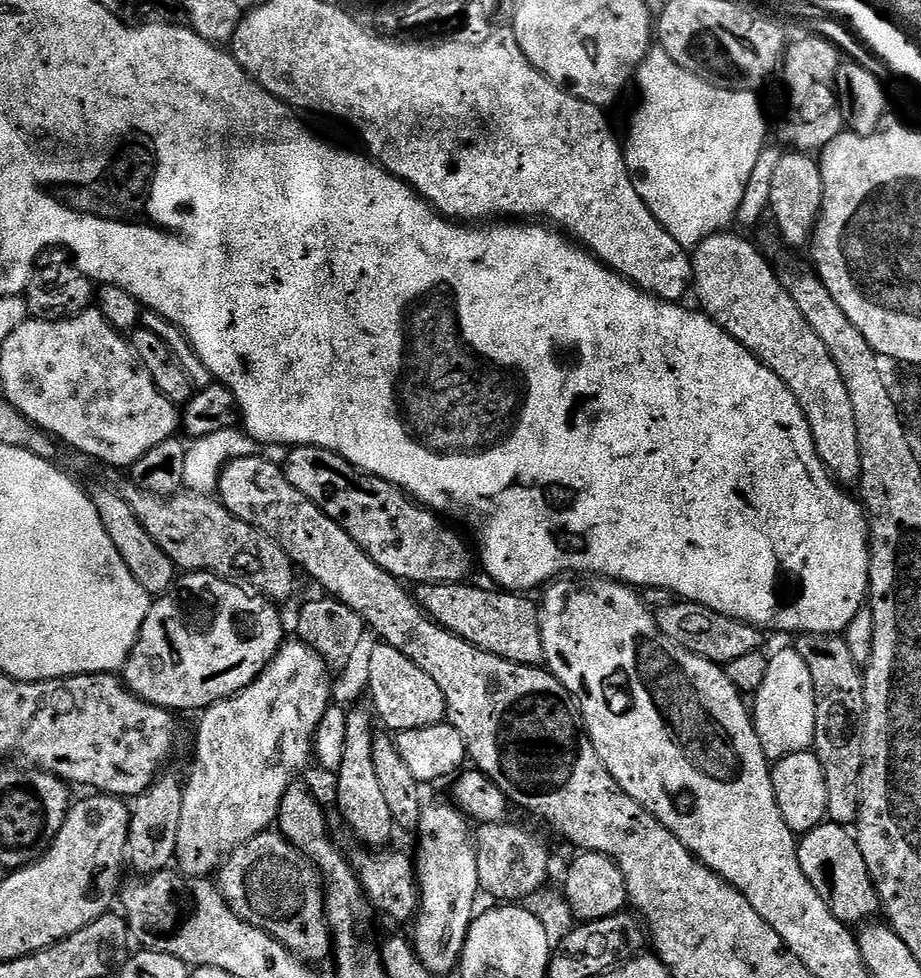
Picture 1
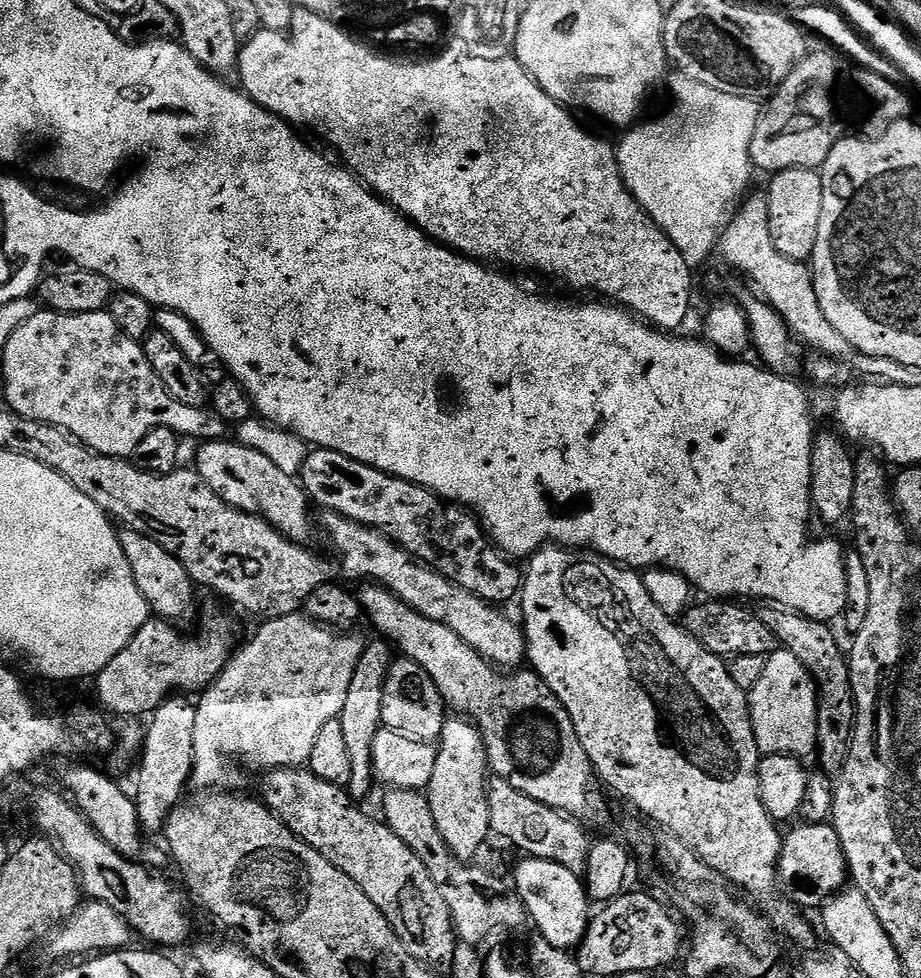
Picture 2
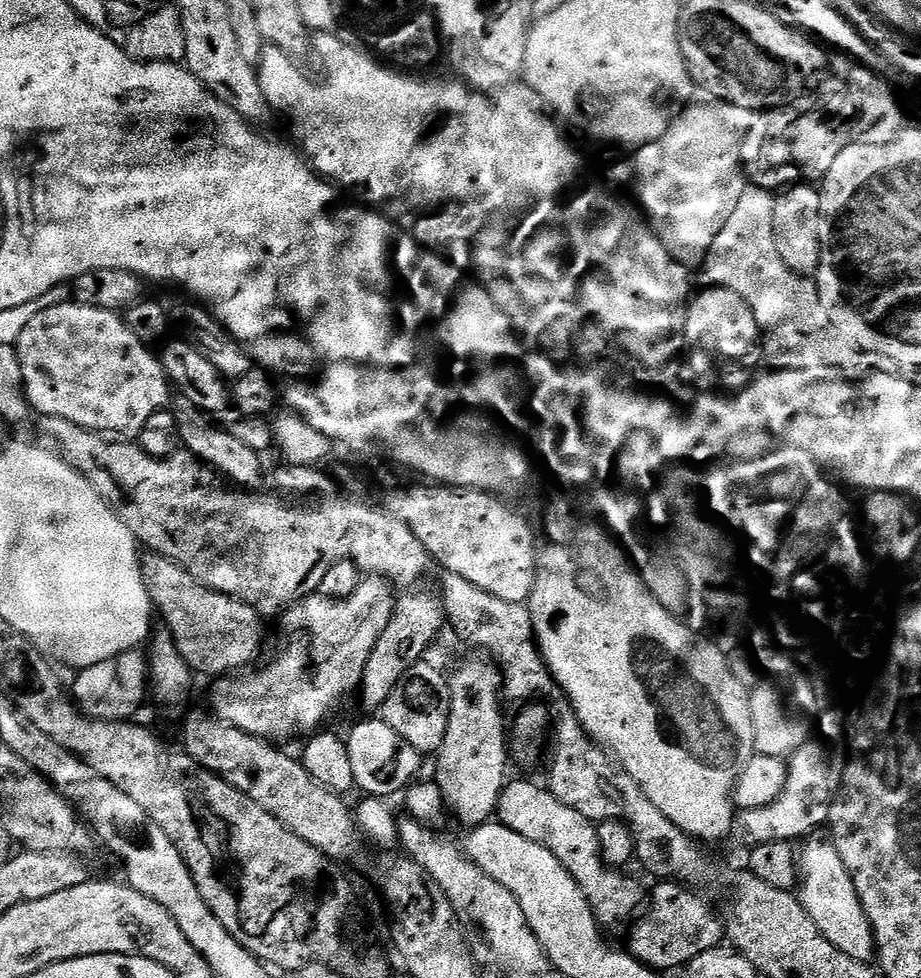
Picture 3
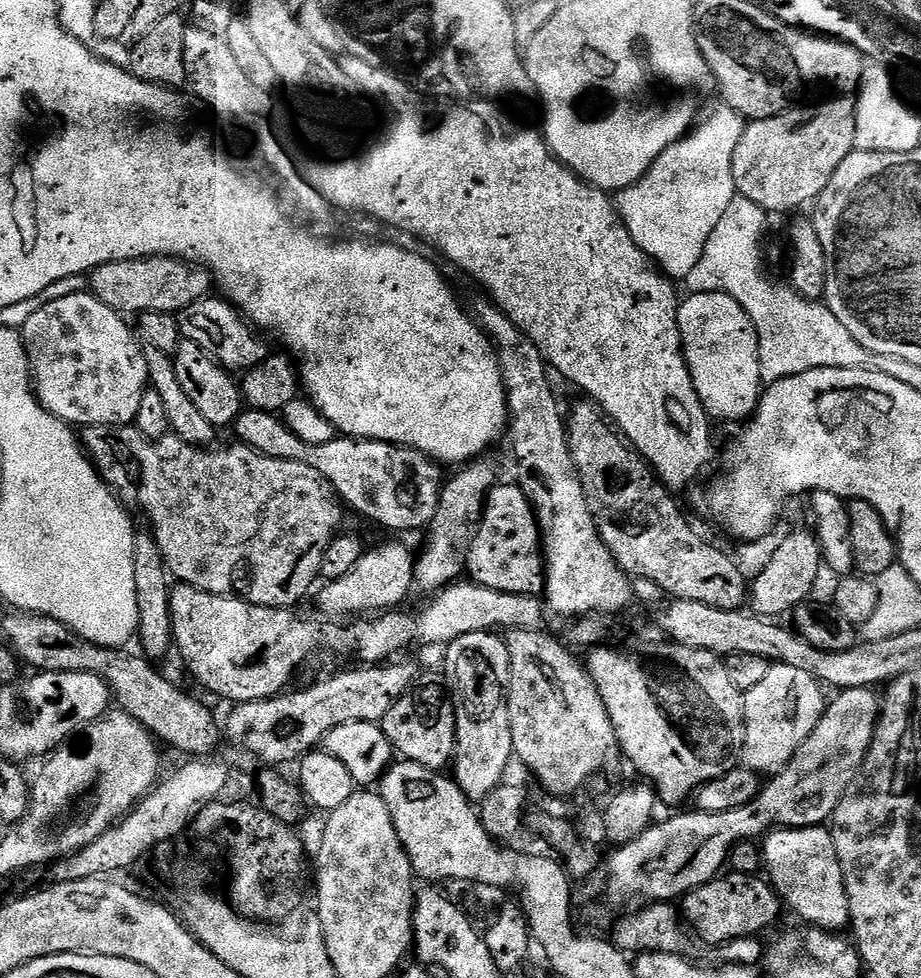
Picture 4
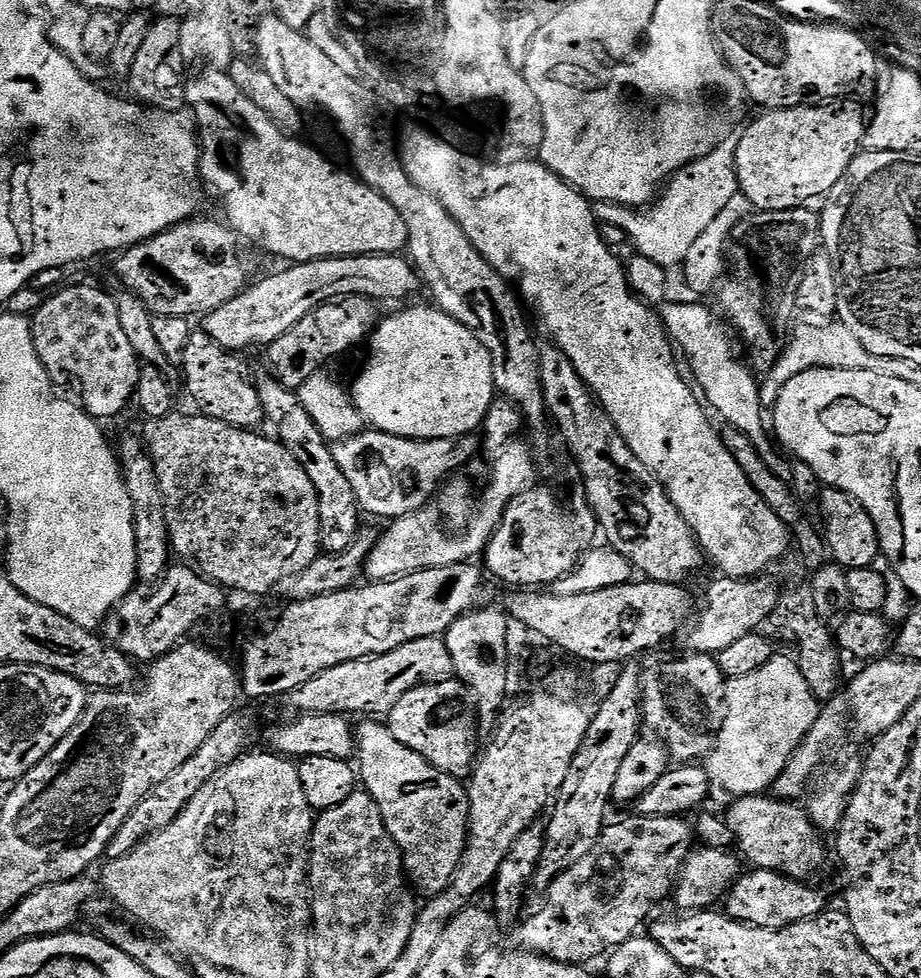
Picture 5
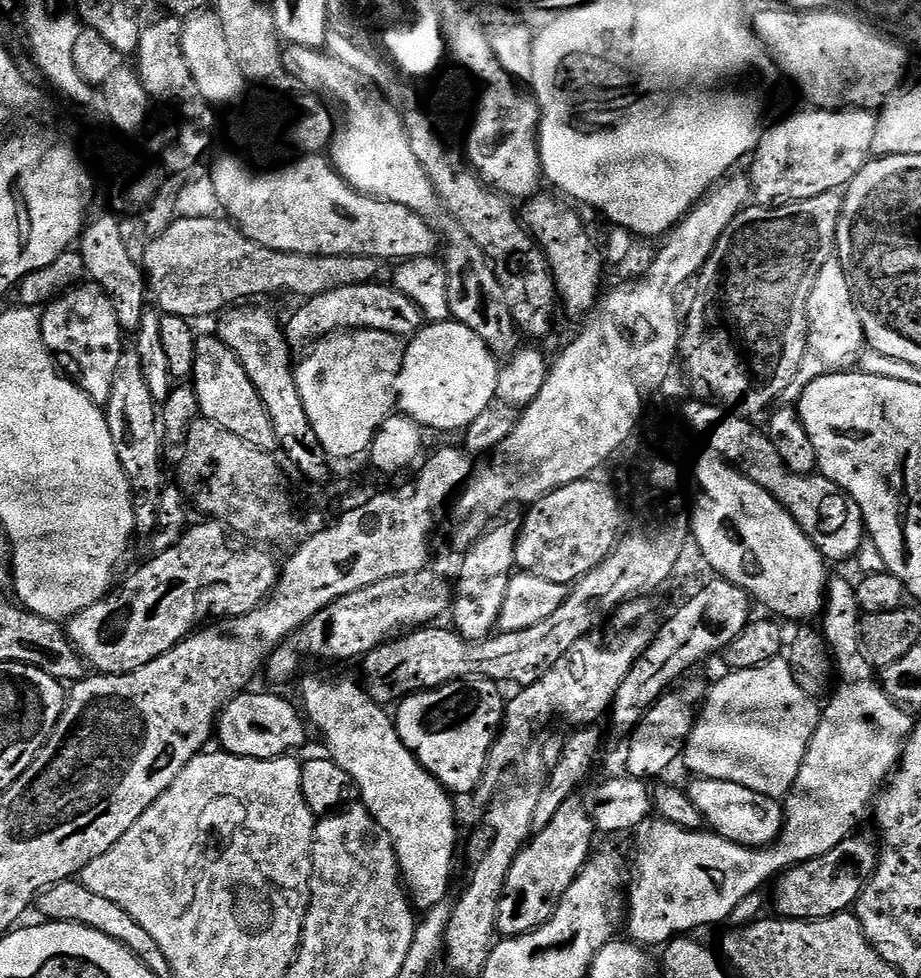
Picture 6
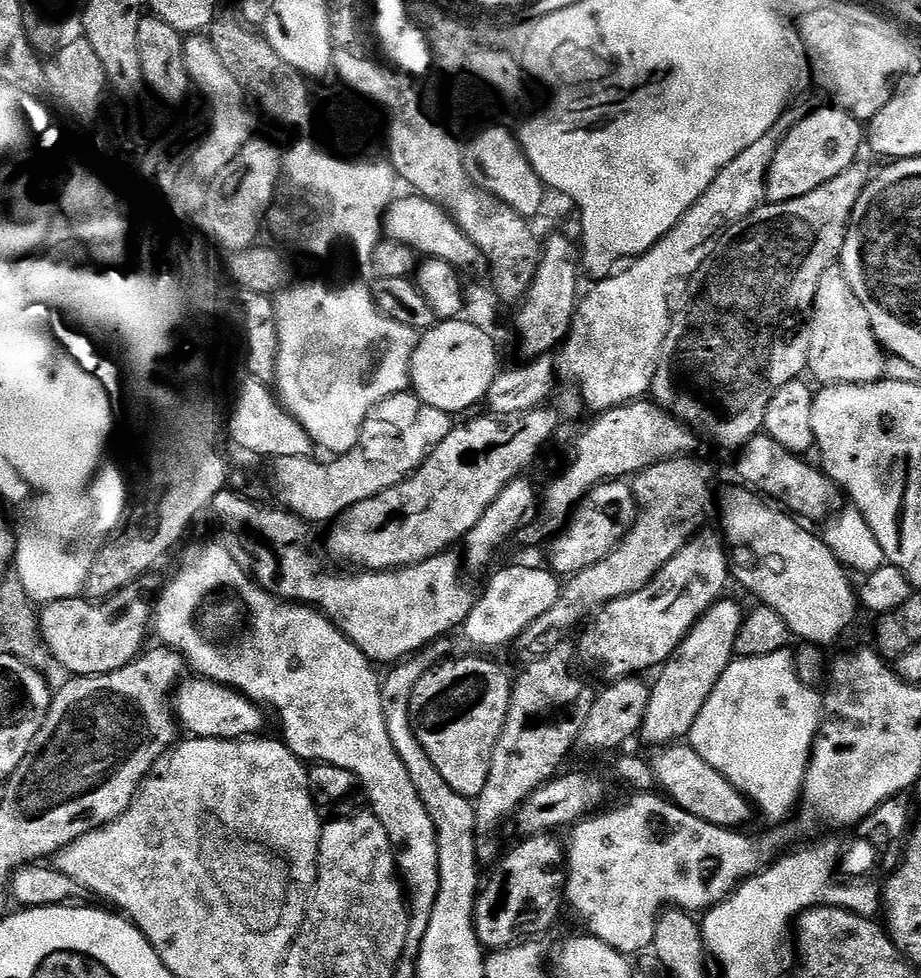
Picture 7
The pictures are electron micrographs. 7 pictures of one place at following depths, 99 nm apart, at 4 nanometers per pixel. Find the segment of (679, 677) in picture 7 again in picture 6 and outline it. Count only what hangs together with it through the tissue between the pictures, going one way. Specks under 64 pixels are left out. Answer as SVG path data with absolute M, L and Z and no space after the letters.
M685 679L664 693L656 705L637 722L628 740L627 775L647 781L648 776L660 776L672 763L679 761L684 754L684 747L692 733L692 727L698 719L698 709L706 699L706 684L700 680Z

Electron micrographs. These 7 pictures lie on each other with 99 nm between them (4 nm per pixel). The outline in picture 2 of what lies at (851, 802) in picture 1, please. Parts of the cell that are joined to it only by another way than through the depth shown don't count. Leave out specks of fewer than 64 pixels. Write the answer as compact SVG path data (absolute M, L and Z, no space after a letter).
M764 602L755 609L758 618L762 618L765 626L773 631L781 645L816 681L818 689L818 705L816 708L816 743L820 764L828 772L839 774L852 749L852 733L856 731L856 698L852 687L851 672L848 669L849 657L840 649L836 636L829 625L823 620L806 618L794 610L781 604Z

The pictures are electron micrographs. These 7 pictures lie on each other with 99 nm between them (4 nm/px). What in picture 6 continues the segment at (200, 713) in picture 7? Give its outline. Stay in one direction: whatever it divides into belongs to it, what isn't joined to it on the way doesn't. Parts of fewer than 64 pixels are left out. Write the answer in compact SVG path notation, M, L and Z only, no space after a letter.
M252 691L240 692L229 704L224 705L214 729L215 739L220 739L219 747L230 754L246 758L286 756L293 751L291 748L302 747L308 740L310 728L301 709L272 692Z

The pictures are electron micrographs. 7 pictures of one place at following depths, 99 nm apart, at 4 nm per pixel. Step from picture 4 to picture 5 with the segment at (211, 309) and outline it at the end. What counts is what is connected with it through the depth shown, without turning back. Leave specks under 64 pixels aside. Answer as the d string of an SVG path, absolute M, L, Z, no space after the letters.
M366 254L365 256L328 256L325 260L308 260L305 264L284 266L281 272L245 287L226 306L203 313L202 331L214 338L228 352L244 354L247 348L267 346L286 330L298 326L310 310L323 304L339 302L345 296L369 296L371 300L408 302L422 288L415 264L404 254Z

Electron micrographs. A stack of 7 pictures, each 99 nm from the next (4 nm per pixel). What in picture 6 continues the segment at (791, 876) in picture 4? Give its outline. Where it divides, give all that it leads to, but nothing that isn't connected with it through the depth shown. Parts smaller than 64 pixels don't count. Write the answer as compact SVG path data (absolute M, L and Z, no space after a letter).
M696 778L693 781L686 788L690 802L698 806L707 827L716 835L745 844L747 848L763 848L765 844L772 844L779 838L784 823L784 810L777 797L758 794L758 790L750 790L729 780Z

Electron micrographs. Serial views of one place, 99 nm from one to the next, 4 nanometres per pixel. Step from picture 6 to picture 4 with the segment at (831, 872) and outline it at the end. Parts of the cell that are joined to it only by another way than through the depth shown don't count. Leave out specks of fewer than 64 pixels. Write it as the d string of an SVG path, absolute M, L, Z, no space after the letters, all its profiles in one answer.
M729 871L701 888L694 889L682 900L682 916L689 929L699 939L701 936L713 946L729 944L732 940L759 937L759 932L775 926L780 908L782 909L782 901L776 889L763 875L751 872Z

